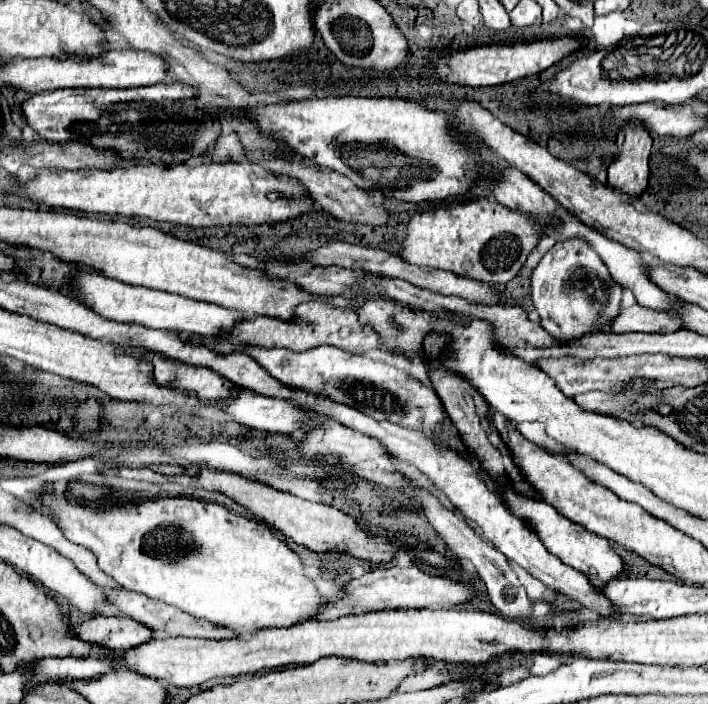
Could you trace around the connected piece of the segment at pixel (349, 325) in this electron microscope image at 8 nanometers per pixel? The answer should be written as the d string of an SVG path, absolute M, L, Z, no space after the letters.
M321 300L299 304L299 308L295 310L293 324L283 320L273 320L273 318L245 320L243 326L239 326L239 338L247 338L247 342L259 342L259 346L291 346L291 350L309 350L311 346L331 344L347 352L361 354L373 348L381 348L379 336L375 336L371 326L363 328L357 320L357 314L353 314L353 310L339 310Z

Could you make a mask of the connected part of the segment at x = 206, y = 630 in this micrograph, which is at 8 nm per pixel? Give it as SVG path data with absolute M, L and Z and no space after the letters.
M125 588L119 590L107 590L107 594L111 594L111 602L115 602L115 608L121 614L127 614L129 618L143 622L143 626L155 630L155 632L165 632L167 636L189 636L189 638L207 638L207 640L227 640L227 638L235 638L237 634L231 628L207 622L207 620L199 620L199 618L191 618L189 614L175 610L173 606L167 606L163 602L155 602L143 594L135 594L129 592Z

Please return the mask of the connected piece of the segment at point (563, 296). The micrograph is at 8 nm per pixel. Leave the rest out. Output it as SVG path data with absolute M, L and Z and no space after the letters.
M581 238L557 242L541 258L531 274L531 298L539 314L539 324L559 342L571 342L593 332L609 332L609 324L621 310L621 286L611 278L599 254L595 254Z

